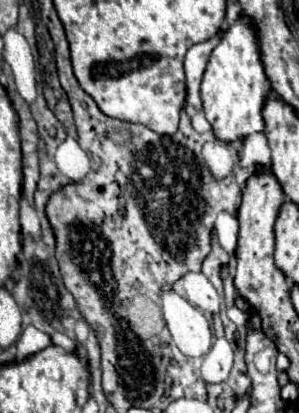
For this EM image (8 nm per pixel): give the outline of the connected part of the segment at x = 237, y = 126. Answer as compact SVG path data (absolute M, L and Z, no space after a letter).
M241 17L223 33L219 45L213 49L201 83L205 117L211 123L215 137L225 143L233 143L237 139L245 139L251 133L263 131L265 123L261 117L261 109L267 101L269 91L271 91L271 83L265 75L259 57L253 25L247 17Z

